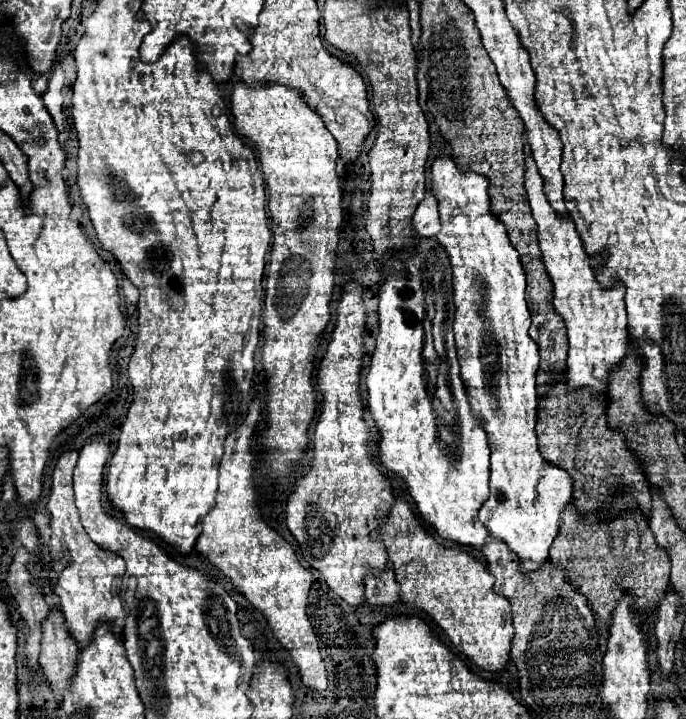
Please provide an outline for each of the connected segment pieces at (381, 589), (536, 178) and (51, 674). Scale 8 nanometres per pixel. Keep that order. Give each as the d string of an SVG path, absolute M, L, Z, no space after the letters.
M383 568L383 570L367 570L365 574L365 598L367 602L373 604L395 604L399 602L399 586L395 580L393 568Z
M525 138L525 190L529 196L531 212L539 230L539 246L543 254L545 268L553 282L553 306L563 316L567 338L569 338L569 358L567 358L567 384L571 388L591 388L595 396L607 392L607 372L611 366L619 364L627 350L627 312L625 312L625 286L617 280L615 286L603 288L597 280L597 266L591 264L591 256L585 252L579 232L571 218L563 218L549 204L543 178L535 166L529 140Z
M53 608L49 616L41 624L43 640L39 664L53 686L57 700L61 700L63 688L69 684L73 676L73 666L77 662L77 642L67 628L67 620L59 608Z

